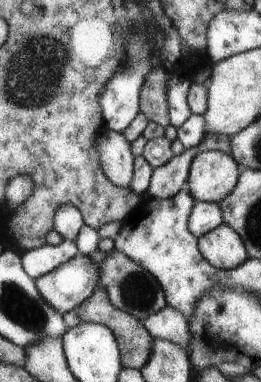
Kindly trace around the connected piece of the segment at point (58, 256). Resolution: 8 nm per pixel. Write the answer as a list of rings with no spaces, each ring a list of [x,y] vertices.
[[[64,239],[59,245],[44,244],[43,247],[36,247],[34,250],[24,251],[22,254],[23,267],[28,276],[38,278],[47,272],[67,263],[79,250],[74,240]]]

